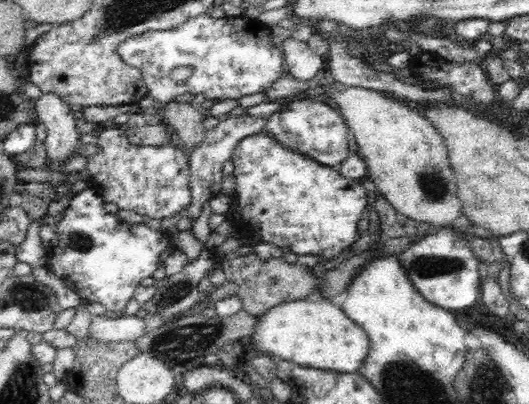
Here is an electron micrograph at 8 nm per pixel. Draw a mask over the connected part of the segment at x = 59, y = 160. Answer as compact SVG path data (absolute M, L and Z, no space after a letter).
M50 93L42 94L35 103L35 122L45 124L47 136L44 140L45 168L51 172L59 171L58 167L70 157L78 154L77 149L81 143L79 137L81 134L75 129L75 109L69 106L65 98L60 94Z

